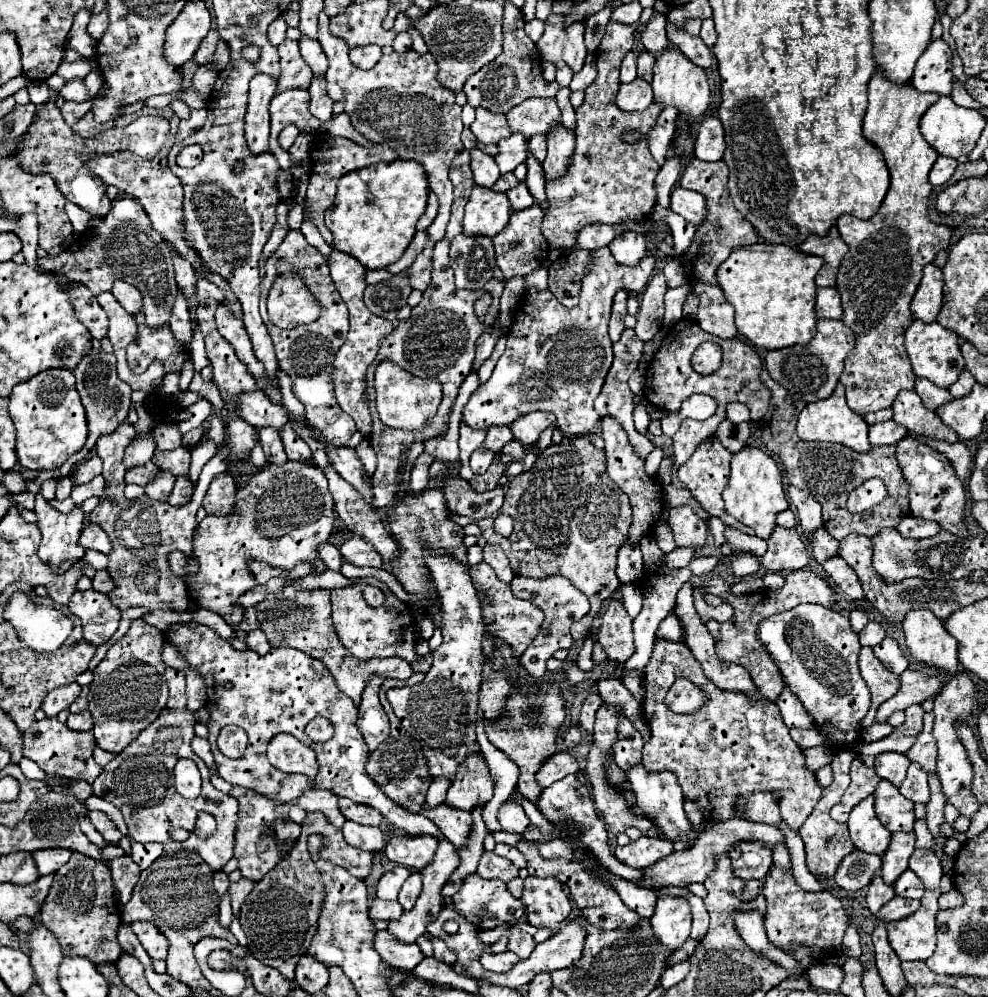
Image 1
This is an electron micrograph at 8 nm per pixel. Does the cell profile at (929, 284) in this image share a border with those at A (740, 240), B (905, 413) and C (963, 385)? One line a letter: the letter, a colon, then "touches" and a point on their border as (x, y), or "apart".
A: apart
B: apart
C: apart

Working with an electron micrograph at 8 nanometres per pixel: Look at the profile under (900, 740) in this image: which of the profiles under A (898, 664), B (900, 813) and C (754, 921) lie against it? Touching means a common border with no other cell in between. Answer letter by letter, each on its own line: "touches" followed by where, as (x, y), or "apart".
A: apart
B: apart
C: apart

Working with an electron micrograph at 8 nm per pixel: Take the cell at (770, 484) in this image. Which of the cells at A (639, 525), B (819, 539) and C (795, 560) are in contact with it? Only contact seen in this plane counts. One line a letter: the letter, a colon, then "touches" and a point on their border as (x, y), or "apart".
A: apart
B: apart
C: touches (772, 532)

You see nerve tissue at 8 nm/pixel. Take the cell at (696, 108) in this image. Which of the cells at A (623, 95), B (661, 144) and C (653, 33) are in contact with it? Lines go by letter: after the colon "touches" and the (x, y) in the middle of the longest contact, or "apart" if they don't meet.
A: touches (652, 91)
B: touches (675, 109)
C: touches (662, 52)

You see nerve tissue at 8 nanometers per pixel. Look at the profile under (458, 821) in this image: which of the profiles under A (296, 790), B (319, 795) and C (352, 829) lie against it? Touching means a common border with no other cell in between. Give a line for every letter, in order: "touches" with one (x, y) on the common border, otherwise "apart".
A: touches (434, 823)
B: apart
C: apart

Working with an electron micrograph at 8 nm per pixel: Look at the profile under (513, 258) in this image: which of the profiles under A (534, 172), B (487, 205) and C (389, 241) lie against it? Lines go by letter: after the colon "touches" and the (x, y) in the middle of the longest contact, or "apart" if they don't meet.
A: touches (539, 207)
B: touches (504, 226)
C: apart

